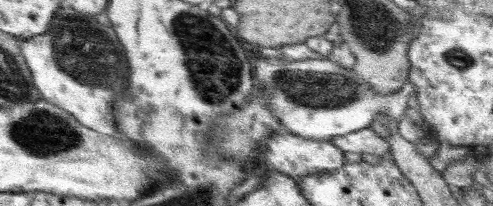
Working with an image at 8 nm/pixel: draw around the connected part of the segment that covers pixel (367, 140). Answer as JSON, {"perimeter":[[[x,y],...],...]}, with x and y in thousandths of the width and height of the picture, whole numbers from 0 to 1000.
{"perimeter":[[[734,621],[702,655],[680,660],[671,670],[671,684],[690,728],[724,738],[757,777],[779,767],[783,748],[791,748],[787,689],[751,621]]]}

